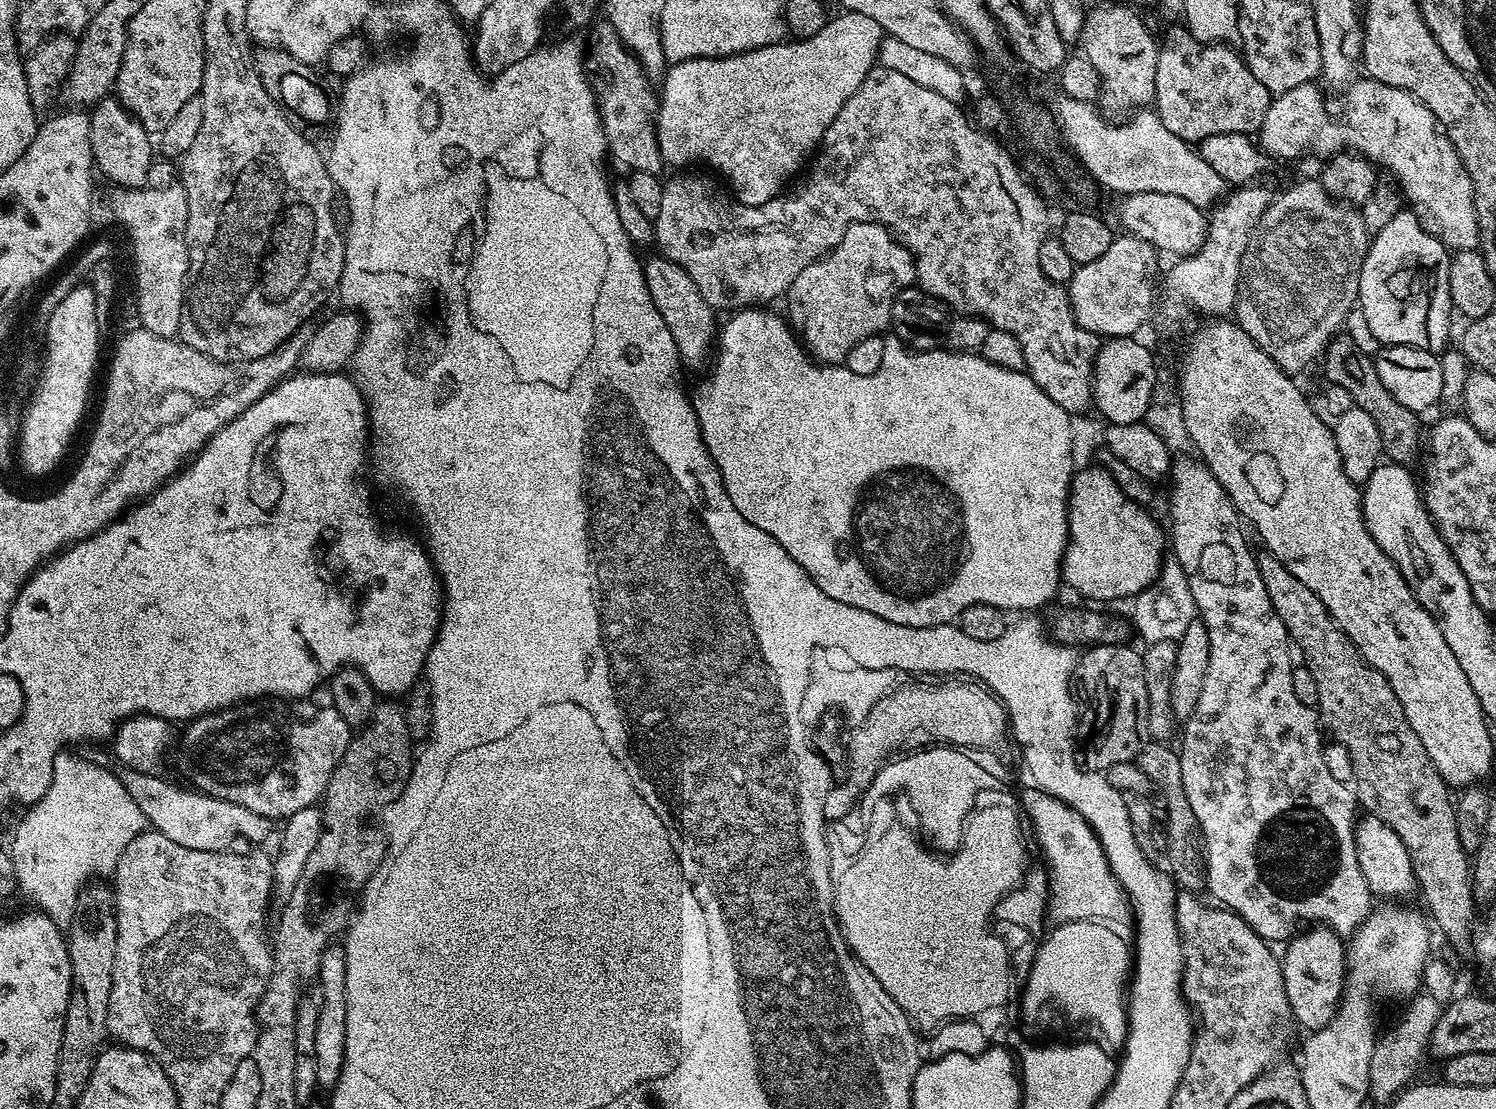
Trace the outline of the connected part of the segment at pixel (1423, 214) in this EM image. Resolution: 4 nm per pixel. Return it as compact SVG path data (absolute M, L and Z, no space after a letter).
M1371 78L1353 79L1347 85L1348 93L1344 96L1344 113L1335 120L1328 113L1328 104L1322 93L1316 89L1315 83L1294 86L1294 90L1279 93L1269 103L1266 118L1262 118L1262 126L1258 133L1258 143L1271 157L1281 156L1284 160L1292 160L1303 152L1313 152L1319 158L1327 158L1336 152L1359 152L1375 164L1377 169L1393 172L1395 183L1402 193L1403 199L1414 206L1414 211L1422 221L1424 229L1432 236L1437 236L1445 248L1461 252L1471 248L1479 249L1480 231L1478 230L1478 210L1474 206L1474 186L1470 182L1470 174L1446 130L1438 122L1438 118L1414 94Z

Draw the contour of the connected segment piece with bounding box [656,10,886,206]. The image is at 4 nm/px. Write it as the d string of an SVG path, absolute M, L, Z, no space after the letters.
M847 10L841 11L839 14L841 16L833 15L828 24L822 26L822 30L818 30L818 34L814 34L805 40L788 38L778 44L741 50L733 56L690 56L677 59L665 71L662 83L658 88L656 137L660 140L660 153L665 165L688 164L684 166L696 166L696 163L701 160L702 163L717 168L732 183L733 189L731 188L731 191L734 193L735 199L746 206L762 206L766 202L770 202L775 196L781 195L785 191L786 185L793 179L791 176L796 171L799 173L805 167L809 157L819 149L820 140L830 126L830 122L834 122L838 110L842 110L842 106L846 106L850 94L854 94L854 90L858 90L858 86L862 86L862 82L866 82L866 74L870 74L870 70L877 67L878 64L880 49L886 39L882 26L878 26L878 22L874 22L874 18L866 18L866 14L858 14Z

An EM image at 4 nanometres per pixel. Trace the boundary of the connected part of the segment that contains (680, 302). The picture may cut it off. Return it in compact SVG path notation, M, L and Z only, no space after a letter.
M655 254L649 260L643 261L642 267L646 286L654 298L654 306L658 306L658 314L666 322L670 334L674 338L674 346L680 352L683 367L700 368L710 360L710 349L718 336L717 313L708 305L706 298L702 298L702 290L694 286L694 278L678 266L678 262L668 259L663 254Z

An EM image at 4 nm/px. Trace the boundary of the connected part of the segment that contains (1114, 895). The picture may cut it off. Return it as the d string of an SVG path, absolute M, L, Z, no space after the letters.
M1024 788L1019 793L1022 811L1034 833L1038 851L1048 869L1048 910L1047 915L1053 916L1056 924L1066 922L1087 922L1096 928L1104 928L1104 932L1112 932L1120 944L1124 944L1124 956L1134 956L1135 929L1132 906L1124 887L1118 883L1116 876L1110 870L1106 854L1102 850L1102 842L1098 842L1096 831L1086 822L1086 818L1075 815L1070 806L1050 798L1037 788Z

